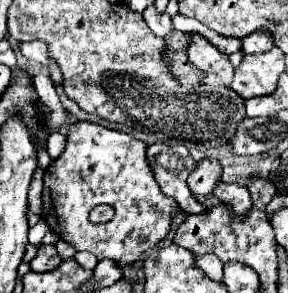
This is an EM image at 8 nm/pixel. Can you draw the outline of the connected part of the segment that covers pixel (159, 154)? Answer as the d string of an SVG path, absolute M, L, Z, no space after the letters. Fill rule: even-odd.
M151 144L147 146L147 162L153 170L155 182L163 190L163 194L177 200L179 208L187 214L207 212L203 204L195 200L187 186L187 176L195 166L195 160L189 156L187 148L181 144Z

